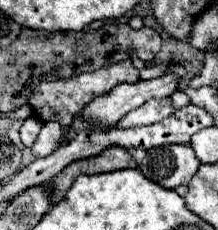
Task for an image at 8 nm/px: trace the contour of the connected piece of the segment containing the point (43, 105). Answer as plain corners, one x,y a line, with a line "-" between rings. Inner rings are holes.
121,60
119,64
113,64
113,66
107,66
107,68
101,68
101,70
95,70
95,72
85,72
85,74
79,74
79,76
73,76
73,78
67,78
67,80
53,80
53,82
39,82
33,92
29,94
27,98
27,104
33,108
33,114
39,122
61,122
65,124
65,128
69,128
71,120
81,116
83,108
103,96
103,94
109,94
117,84
135,84
139,82
139,70
131,64
131,60

